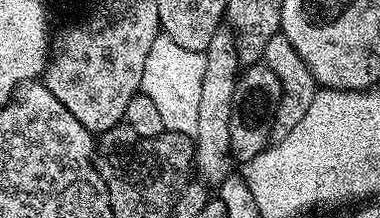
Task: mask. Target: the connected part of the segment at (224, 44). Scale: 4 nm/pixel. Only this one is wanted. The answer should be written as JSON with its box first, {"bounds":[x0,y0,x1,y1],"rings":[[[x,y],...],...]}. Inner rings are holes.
{"bounds":[192,28,241,188],"rings":[[[228,28],[214,32],[207,50],[203,51],[206,73],[202,75],[202,92],[198,99],[198,132],[194,136],[195,150],[192,161],[194,174],[209,188],[220,186],[232,174],[234,159],[230,148],[230,108],[234,104],[234,88],[241,63],[235,52],[235,41]]]}

